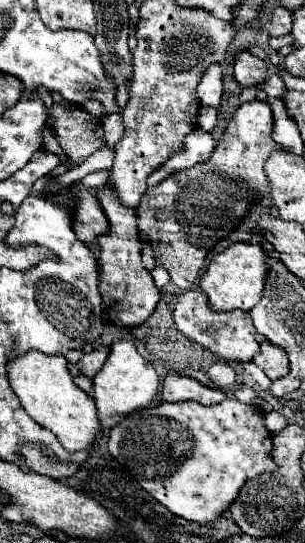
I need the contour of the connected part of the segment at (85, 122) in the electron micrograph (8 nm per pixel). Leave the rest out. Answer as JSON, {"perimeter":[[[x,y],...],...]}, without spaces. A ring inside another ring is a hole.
{"perimeter":[[[53,104],[53,108],[49,110],[47,124],[53,124],[53,132],[63,152],[75,164],[81,164],[105,142],[101,122],[95,122],[83,108],[77,106],[63,108],[61,104]],[[57,120],[59,124],[53,124]]]}

